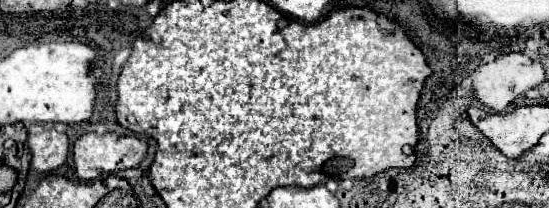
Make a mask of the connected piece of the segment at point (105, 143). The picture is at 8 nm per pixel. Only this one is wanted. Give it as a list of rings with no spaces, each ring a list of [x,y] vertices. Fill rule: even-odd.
[[[85,133],[73,145],[73,165],[79,179],[91,181],[101,173],[117,173],[137,167],[145,151],[147,143],[137,137]]]

